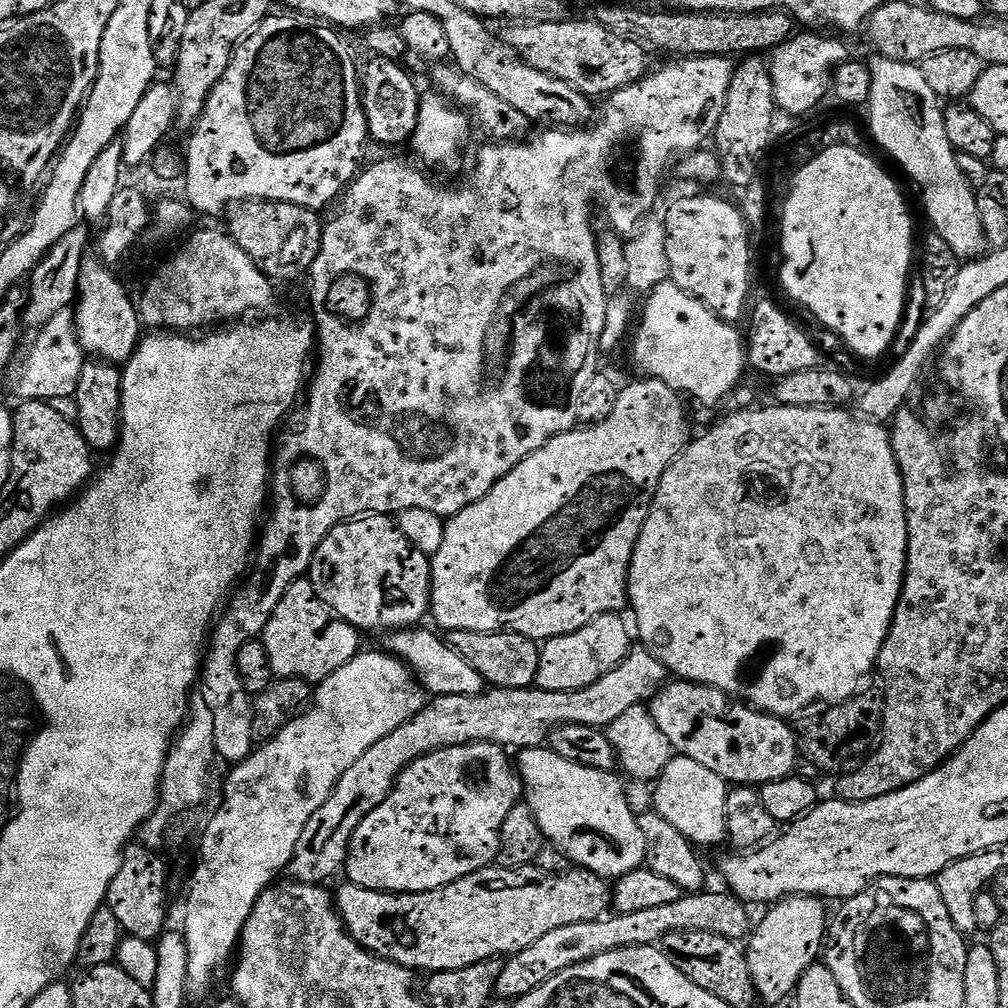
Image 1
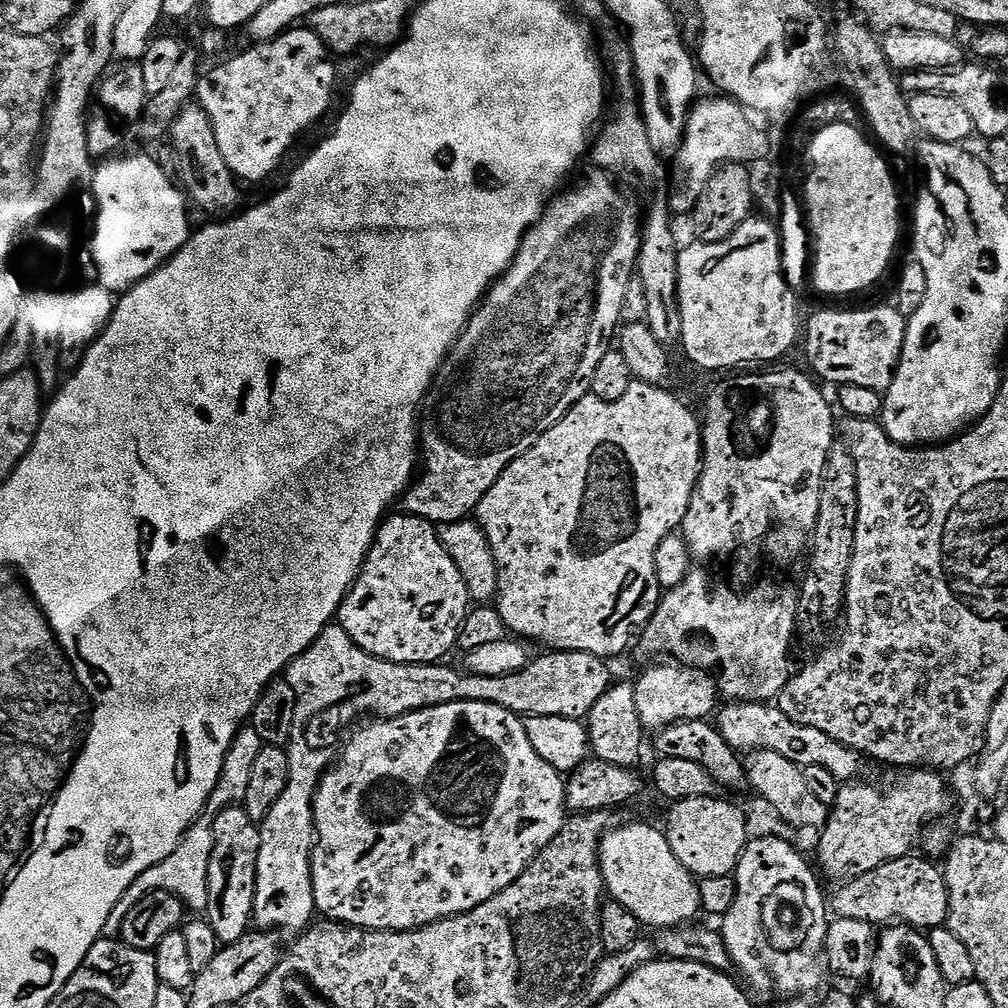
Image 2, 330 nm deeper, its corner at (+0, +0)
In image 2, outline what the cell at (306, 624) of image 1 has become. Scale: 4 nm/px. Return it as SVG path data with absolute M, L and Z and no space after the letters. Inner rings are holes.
M333 622L318 634L318 638L298 658L294 658L286 669L286 679L294 690L296 699L296 715L293 722L291 740L286 745L290 758L290 778L286 778L286 790L282 790L282 798L274 802L274 807L266 818L259 821L260 849L258 850L258 878L254 890L254 910L252 919L260 930L277 930L300 934L313 923L317 915L314 886L312 885L312 850L316 847L316 823L312 799L316 796L316 787L320 777L333 763L332 740L340 736L340 731L347 724L355 722L359 716L368 716L382 720L393 720L395 716L404 716L407 712L417 712L430 706L442 706L446 702L490 702L494 706L502 706L523 718L526 716L561 716L571 720L587 717L588 711L602 698L602 694L610 687L608 668L603 659L581 652L547 653L529 662L521 672L505 676L474 676L459 667L451 668L448 662L435 664L399 664L383 660L377 656L366 654L346 634L339 623Z

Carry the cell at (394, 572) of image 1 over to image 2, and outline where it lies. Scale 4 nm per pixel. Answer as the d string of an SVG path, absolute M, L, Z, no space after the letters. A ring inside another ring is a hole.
M407 514L389 515L387 519L381 523L376 529L376 537L370 546L368 556L364 559L362 570L358 574L358 578L352 583L352 588L346 594L346 598L340 604L338 613L338 623L340 627L346 630L346 634L350 634L350 638L354 638L356 645L362 650L366 650L366 654L377 656L383 660L390 662L398 662L399 664L435 664L443 661L444 656L453 647L457 647L460 639L460 627L466 618L466 614L470 610L470 597L468 587L462 578L462 574L458 574L458 566L454 566L454 558L450 558L450 554L446 554L446 550L440 541L440 533L437 525L432 524L428 520L424 520L421 516L410 516Z

